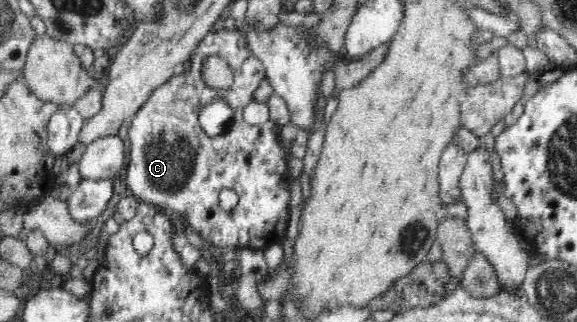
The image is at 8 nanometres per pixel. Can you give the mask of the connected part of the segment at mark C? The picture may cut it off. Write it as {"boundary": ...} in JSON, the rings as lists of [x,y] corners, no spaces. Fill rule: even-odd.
{"boundary":[[[237,29],[210,31],[198,44],[196,51],[188,59],[188,69],[170,76],[167,82],[158,86],[149,96],[146,104],[130,120],[129,126],[129,166],[127,166],[128,192],[139,202],[154,205],[160,212],[167,212],[178,219],[184,216],[189,229],[197,233],[207,245],[220,249],[261,249],[280,243],[286,237],[289,219],[290,184],[293,180],[288,170],[288,157],[278,128],[273,124],[251,126],[244,122],[245,106],[253,102],[253,92],[266,78],[265,67],[245,45],[245,39]],[[217,54],[228,61],[233,72],[233,84],[227,90],[207,87],[201,79],[201,65],[205,56]],[[215,100],[225,101],[234,111],[232,129],[221,136],[209,137],[199,125],[201,110]],[[223,189],[235,190],[239,196],[237,205],[229,212],[219,207],[219,192]]]}

